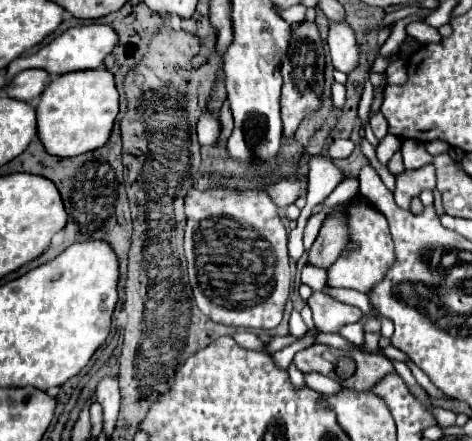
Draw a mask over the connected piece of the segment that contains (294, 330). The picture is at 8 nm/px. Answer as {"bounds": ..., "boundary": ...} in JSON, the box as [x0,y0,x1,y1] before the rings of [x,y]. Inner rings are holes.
{"bounds":[290,310,308,338],"boundary":[[[294,310],[294,312],[292,312],[292,316],[290,316],[290,334],[292,334],[292,336],[296,336],[296,338],[302,338],[306,332],[308,332],[308,326],[304,324],[304,320],[302,320],[300,312],[298,312],[298,310]]]}

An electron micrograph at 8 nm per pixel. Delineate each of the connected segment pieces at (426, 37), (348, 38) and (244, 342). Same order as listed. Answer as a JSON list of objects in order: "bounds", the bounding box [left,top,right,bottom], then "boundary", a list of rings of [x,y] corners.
[{"bounds":[406,22,440,44],"boundary":[[[410,22],[406,26],[406,34],[416,38],[420,44],[430,44],[430,42],[440,42],[440,34],[436,28],[432,28],[426,22]]]},{"bounds":[328,22,360,74],"boundary":[[[348,22],[330,24],[328,48],[330,48],[330,58],[332,58],[332,64],[336,70],[348,74],[350,70],[356,68],[358,58],[360,58],[360,50],[358,50],[356,38],[354,38]]]},{"bounds":[232,330,264,350],"boundary":[[[240,330],[240,332],[232,334],[232,338],[234,338],[240,346],[244,346],[244,348],[248,348],[248,350],[264,350],[264,346],[262,346],[260,338],[258,338],[254,332]]]}]

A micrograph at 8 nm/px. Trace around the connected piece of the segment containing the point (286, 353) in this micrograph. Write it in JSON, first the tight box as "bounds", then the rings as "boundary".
{"bounds":[274,328,320,368],"boundary":[[[312,328],[308,336],[304,336],[302,340],[296,340],[296,342],[292,342],[290,346],[286,346],[284,350],[276,352],[276,354],[274,354],[276,364],[278,364],[278,366],[282,366],[282,368],[288,368],[288,364],[290,364],[290,362],[292,362],[292,358],[294,358],[294,354],[296,354],[296,352],[300,352],[300,350],[304,350],[304,348],[308,348],[310,344],[314,344],[314,342],[316,342],[316,338],[318,338],[318,334],[320,334],[320,330]]]}

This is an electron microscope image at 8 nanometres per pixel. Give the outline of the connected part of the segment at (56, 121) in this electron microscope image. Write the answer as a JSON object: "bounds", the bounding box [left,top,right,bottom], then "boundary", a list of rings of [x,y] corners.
{"bounds":[36,66,118,158],"boundary":[[[100,66],[98,70],[68,72],[56,76],[44,88],[36,104],[36,132],[48,150],[58,158],[72,158],[104,146],[110,138],[114,118],[118,116],[118,90],[114,76]]]}

